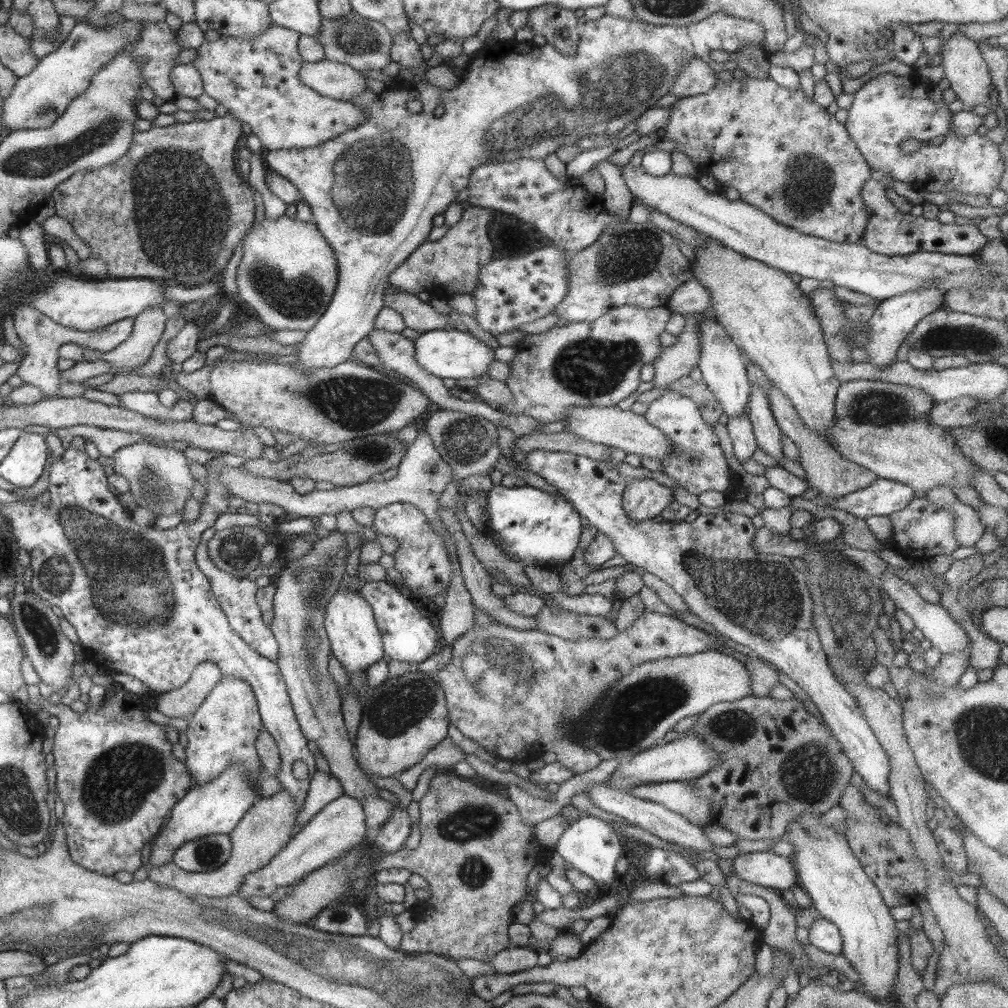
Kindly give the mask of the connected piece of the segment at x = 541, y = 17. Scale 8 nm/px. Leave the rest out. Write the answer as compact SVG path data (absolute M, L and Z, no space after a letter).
M542 4L528 9L526 26L544 37L563 56L575 56L580 26L573 11L556 4Z

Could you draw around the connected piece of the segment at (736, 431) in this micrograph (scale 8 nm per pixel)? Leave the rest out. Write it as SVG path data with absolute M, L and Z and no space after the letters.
M747 404L742 415L727 417L724 424L732 442L732 452L738 462L747 460L753 454L753 451L758 448L748 414L749 408Z

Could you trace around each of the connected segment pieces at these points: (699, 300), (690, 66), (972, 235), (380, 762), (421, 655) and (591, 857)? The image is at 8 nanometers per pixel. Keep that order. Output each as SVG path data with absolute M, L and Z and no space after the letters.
M691 278L673 290L665 305L672 313L703 313L710 306L710 296L696 278Z
M687 59L681 65L679 75L673 79L673 85L669 89L669 95L677 98L693 97L697 94L705 94L713 89L716 75L709 66L700 59Z
M871 178L859 190L859 197L863 199L864 209L867 213L863 239L860 242L877 254L905 256L925 251L941 254L972 255L989 241L972 224L961 225L952 221L945 225L937 219L925 219L922 215L913 216L909 213L901 213L893 207L891 200L885 194L885 190L886 188L879 186L879 182Z
M413 667L402 676L385 680L361 698L362 717L355 735L355 760L362 772L379 778L395 777L400 771L417 764L436 744L447 736L448 710L444 692L433 676Z
M389 580L371 582L359 588L359 596L371 607L376 627L382 638L382 649L390 660L410 664L419 664L431 656L438 646L440 636L435 633L431 622L417 610L414 599Z
M584 814L579 816L577 820L567 825L567 828L563 830L551 850L555 850L568 866L592 878L597 884L615 886L617 883L619 875L613 867L615 860L622 855L622 844L620 838L613 833L605 821L601 821L591 815Z

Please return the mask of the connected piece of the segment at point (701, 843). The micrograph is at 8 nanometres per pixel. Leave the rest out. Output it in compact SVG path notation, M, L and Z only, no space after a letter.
M599 783L595 784L593 789L591 789L590 797L595 807L613 814L629 824L643 828L643 830L655 834L655 836L658 836L661 840L684 847L688 846L699 851L710 850L711 845L713 845L705 838L699 826L691 824L687 819L683 818L683 816L673 813L671 810L655 802L635 798L623 790L613 790Z

